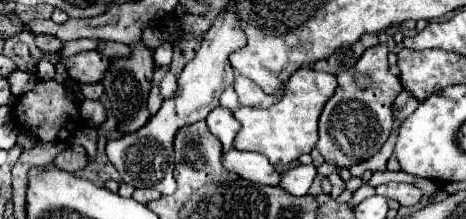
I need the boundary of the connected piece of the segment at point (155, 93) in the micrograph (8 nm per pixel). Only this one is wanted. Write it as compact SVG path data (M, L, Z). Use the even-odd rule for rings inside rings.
M154 85L154 87L150 89L150 97L148 97L148 109L150 109L150 113L152 113L152 115L160 109L160 103L162 103L160 85Z

